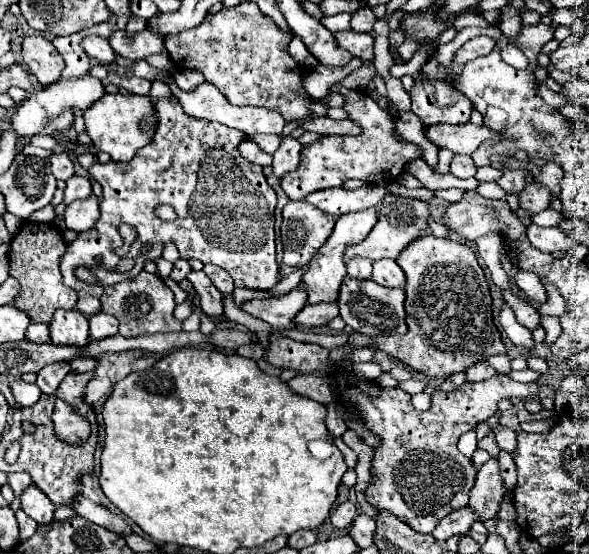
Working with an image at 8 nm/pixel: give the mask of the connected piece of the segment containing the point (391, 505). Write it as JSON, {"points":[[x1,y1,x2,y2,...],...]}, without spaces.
{"points":[[271,335,269,353,265,353,265,359,279,369,287,365,293,371,329,377,333,381,337,399,343,405,349,405,363,425,381,441,373,449,373,483,365,489,369,505,375,511,389,511,419,533,431,533,445,515,465,507,469,501,469,491,475,483,477,469,471,459,459,453,459,437,475,429,477,423,493,417,501,399,525,399,539,391,537,383,517,383,505,375,495,375,481,383,465,381,451,393,435,391,431,407,427,411,417,411,411,405,411,395,403,389,381,387,375,381,357,377,353,371,335,369,329,359,329,349,321,345]]}

